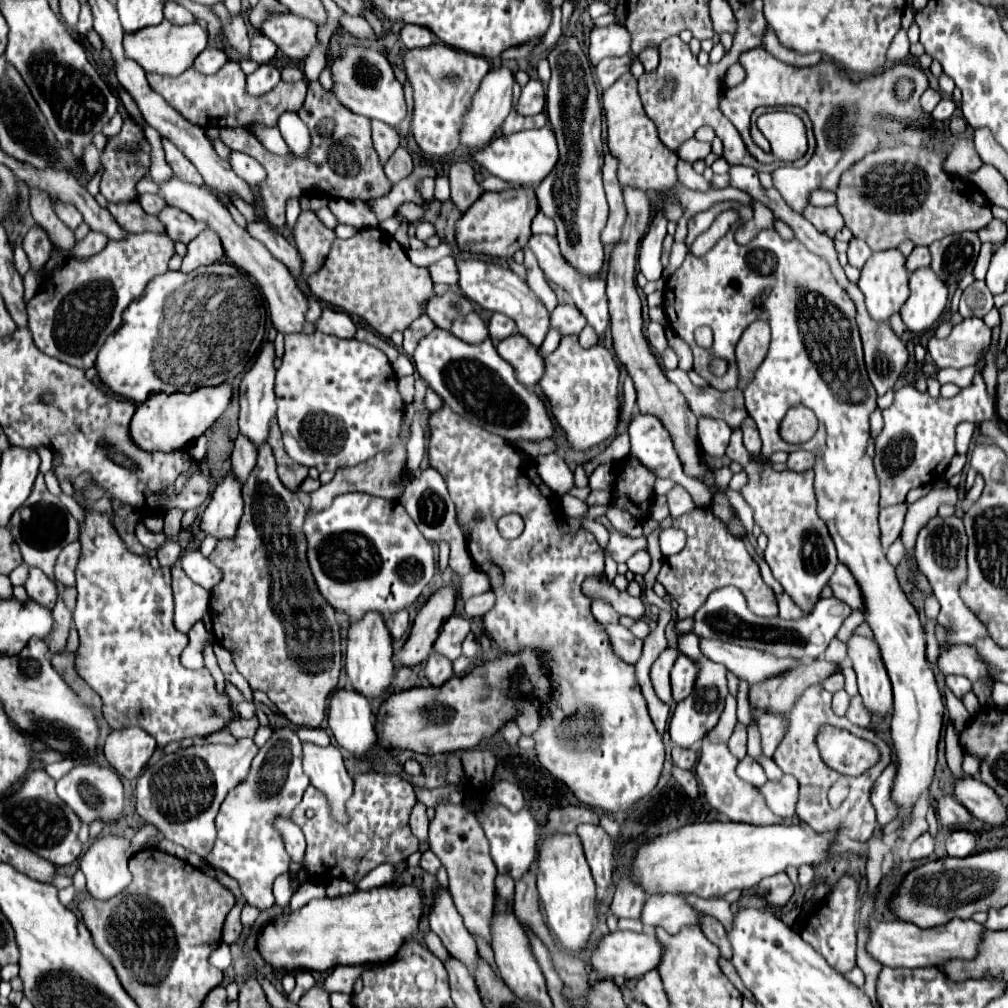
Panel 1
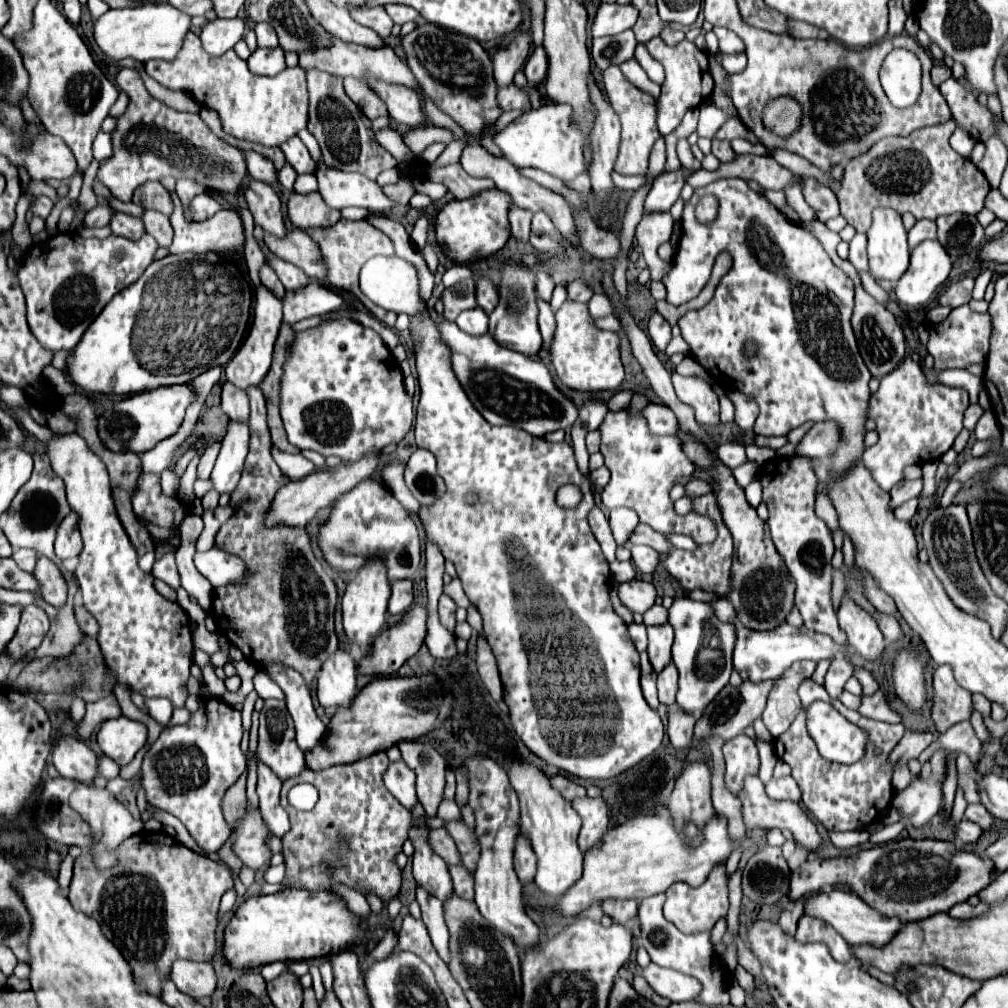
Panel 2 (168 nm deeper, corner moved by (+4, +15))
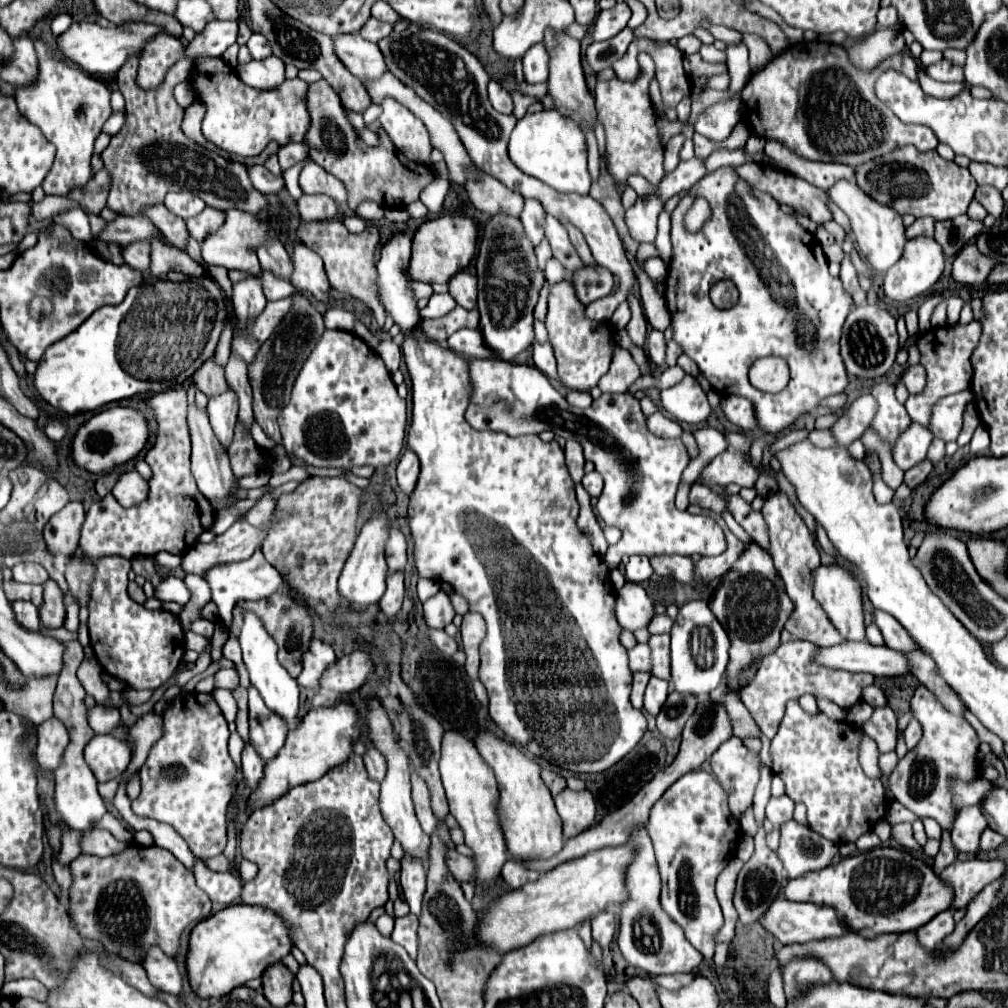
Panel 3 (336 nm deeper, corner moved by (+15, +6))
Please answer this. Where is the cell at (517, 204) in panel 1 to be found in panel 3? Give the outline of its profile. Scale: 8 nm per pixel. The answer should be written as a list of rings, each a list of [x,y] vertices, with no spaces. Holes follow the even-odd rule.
[[[447,213],[435,219],[427,219],[413,235],[413,255],[409,261],[409,279],[423,283],[449,283],[449,279],[467,269],[477,253],[479,223],[473,217],[461,213]]]

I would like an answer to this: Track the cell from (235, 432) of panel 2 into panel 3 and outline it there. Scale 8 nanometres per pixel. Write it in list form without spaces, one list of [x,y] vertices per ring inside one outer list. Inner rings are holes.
[[[227,391],[223,395],[211,397],[207,413],[217,439],[221,441],[223,449],[229,451],[237,425],[237,395],[233,391]]]

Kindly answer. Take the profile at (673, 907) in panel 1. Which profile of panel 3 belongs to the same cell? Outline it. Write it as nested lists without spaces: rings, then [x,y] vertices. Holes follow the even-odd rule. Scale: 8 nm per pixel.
[[[689,771],[681,777],[661,801],[653,805],[647,833],[655,847],[655,857],[661,873],[661,907],[681,925],[687,941],[703,953],[707,961],[713,959],[713,935],[723,925],[719,901],[715,897],[715,881],[727,863],[735,857],[741,829],[727,807],[727,793],[717,779],[703,771]]]

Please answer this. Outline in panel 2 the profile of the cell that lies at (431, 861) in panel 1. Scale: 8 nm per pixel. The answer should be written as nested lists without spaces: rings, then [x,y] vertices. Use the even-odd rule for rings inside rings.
[[[446,828],[432,830],[430,844],[448,864],[460,864],[460,852],[458,852],[456,842],[452,840],[452,836],[446,832]]]

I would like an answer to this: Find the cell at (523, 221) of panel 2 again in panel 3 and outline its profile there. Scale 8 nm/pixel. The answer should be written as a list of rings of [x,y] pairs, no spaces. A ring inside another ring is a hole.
[[[481,173],[483,177],[479,181],[465,183],[465,191],[469,201],[489,217],[495,217],[499,213],[519,217],[523,209],[523,199],[509,191],[505,185],[501,185],[497,179]]]

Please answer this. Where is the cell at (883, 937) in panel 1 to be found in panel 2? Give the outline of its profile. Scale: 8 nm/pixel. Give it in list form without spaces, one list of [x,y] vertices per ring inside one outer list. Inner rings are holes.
[[[832,888],[828,892],[820,892],[812,898],[808,898],[804,902],[804,914],[812,916],[812,918],[820,918],[826,924],[830,924],[836,932],[840,932],[840,936],[844,936],[844,940],[850,946],[858,946],[858,944],[888,944],[888,940],[900,930],[902,922],[896,918],[888,918],[884,914],[880,914],[878,910],[872,910],[864,900],[860,900],[856,894],[852,892],[844,892],[838,888]]]

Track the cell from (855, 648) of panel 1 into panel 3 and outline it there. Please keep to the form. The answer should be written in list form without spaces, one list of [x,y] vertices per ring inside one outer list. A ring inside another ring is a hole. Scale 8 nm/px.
[[[821,565],[813,573],[815,577],[815,599],[821,603],[823,611],[829,615],[829,621],[841,633],[845,641],[865,641],[865,625],[863,625],[863,603],[861,603],[861,587],[857,579],[845,567],[825,567]]]

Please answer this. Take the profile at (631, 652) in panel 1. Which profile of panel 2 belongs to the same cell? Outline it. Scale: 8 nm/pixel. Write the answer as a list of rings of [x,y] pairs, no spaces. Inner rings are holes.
[[[630,624],[630,626],[628,626],[628,632],[630,632],[630,638],[632,638],[636,650],[638,650],[638,652],[644,652],[646,646],[648,646],[646,626],[644,626],[644,624]]]

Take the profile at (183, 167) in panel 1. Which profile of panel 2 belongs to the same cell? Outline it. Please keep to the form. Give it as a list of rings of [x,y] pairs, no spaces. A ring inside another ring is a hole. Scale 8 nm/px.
[[[178,180],[176,182],[176,194],[182,202],[182,210],[184,210],[184,216],[186,216],[186,222],[192,222],[192,216],[188,212],[188,204],[190,200],[196,196],[196,194],[202,194],[206,190],[206,186],[198,186],[194,184],[192,180]]]

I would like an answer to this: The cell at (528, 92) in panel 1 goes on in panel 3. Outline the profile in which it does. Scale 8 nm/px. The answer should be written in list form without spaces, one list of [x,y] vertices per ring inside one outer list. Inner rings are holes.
[[[543,43],[533,45],[523,57],[523,75],[527,83],[545,83],[549,75],[549,55]]]

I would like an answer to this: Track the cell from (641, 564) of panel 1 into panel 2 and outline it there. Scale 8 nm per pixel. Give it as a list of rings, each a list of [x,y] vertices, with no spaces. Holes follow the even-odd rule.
[[[632,546],[632,562],[640,572],[652,574],[660,564],[660,554],[648,546]]]

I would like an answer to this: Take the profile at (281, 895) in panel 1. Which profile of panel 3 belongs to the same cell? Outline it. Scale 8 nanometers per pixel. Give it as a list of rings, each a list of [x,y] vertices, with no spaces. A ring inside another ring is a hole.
[[[242,860],[238,864],[238,870],[239,870],[239,873],[243,879],[243,881],[248,882],[256,876],[256,874],[258,872],[258,867],[256,864],[248,861],[248,860]]]

